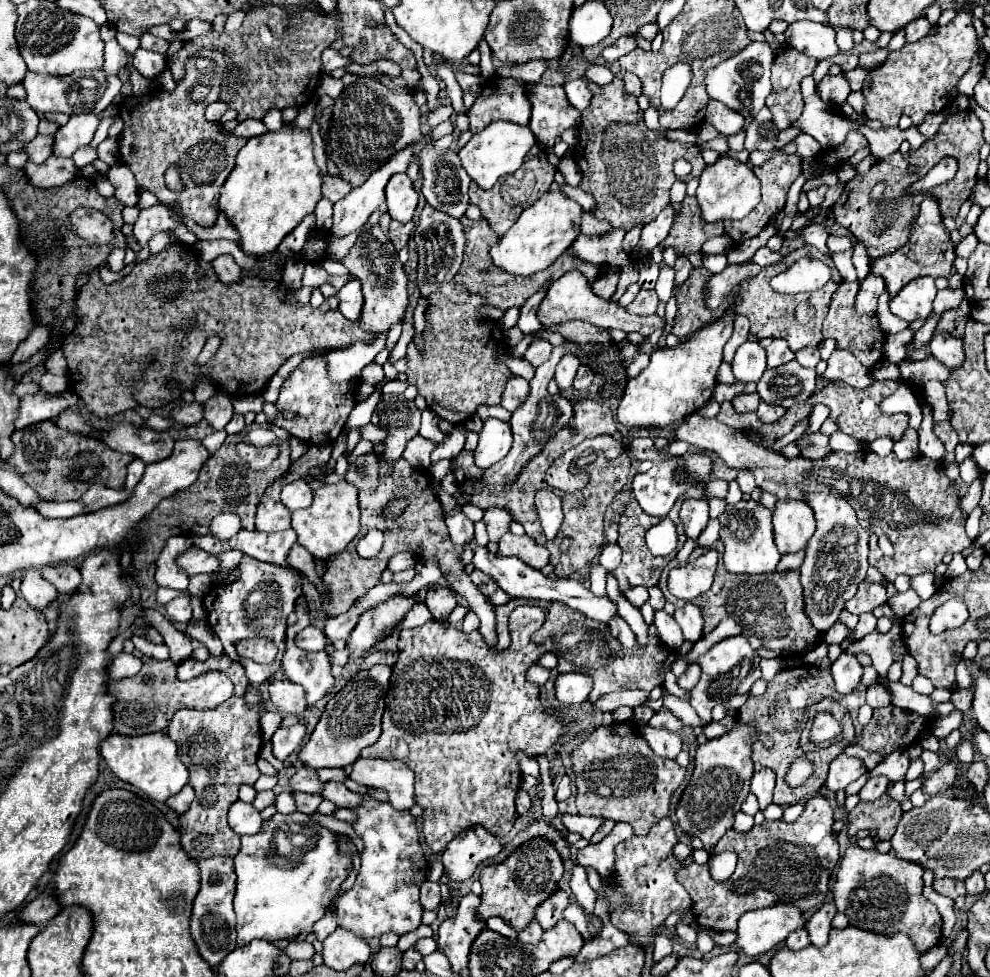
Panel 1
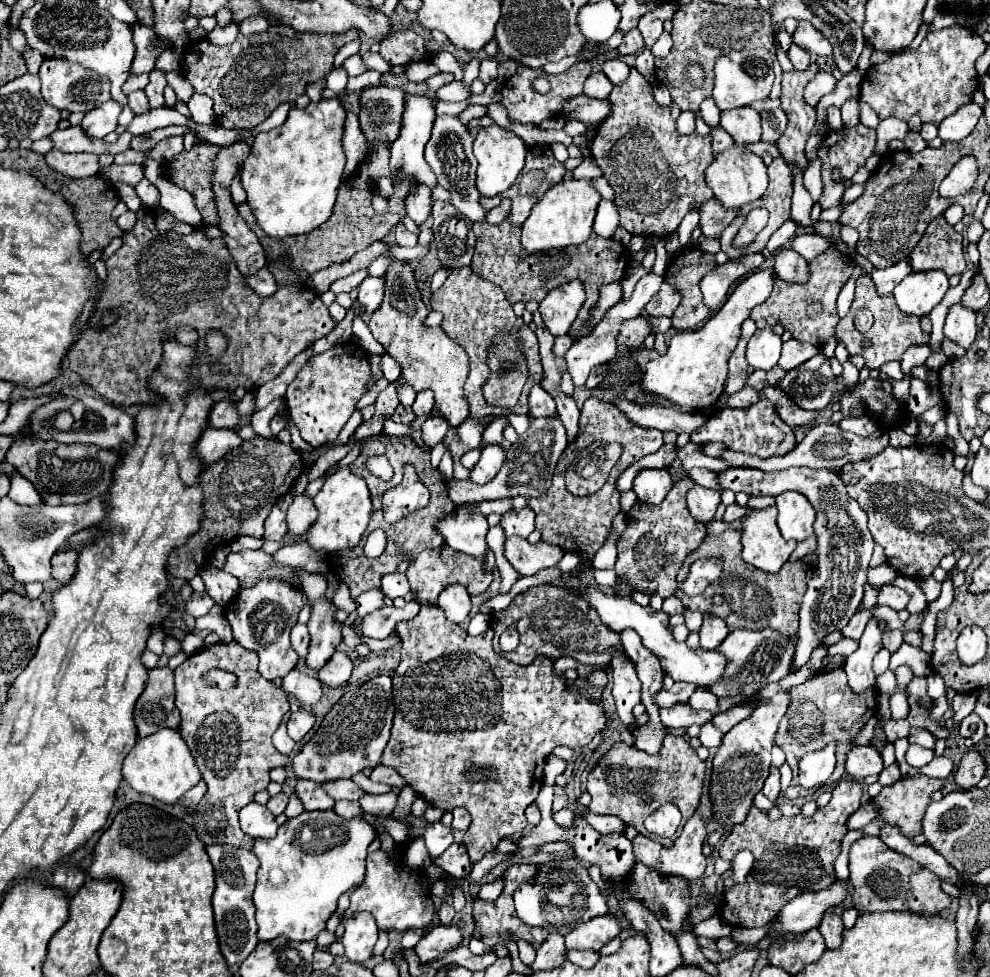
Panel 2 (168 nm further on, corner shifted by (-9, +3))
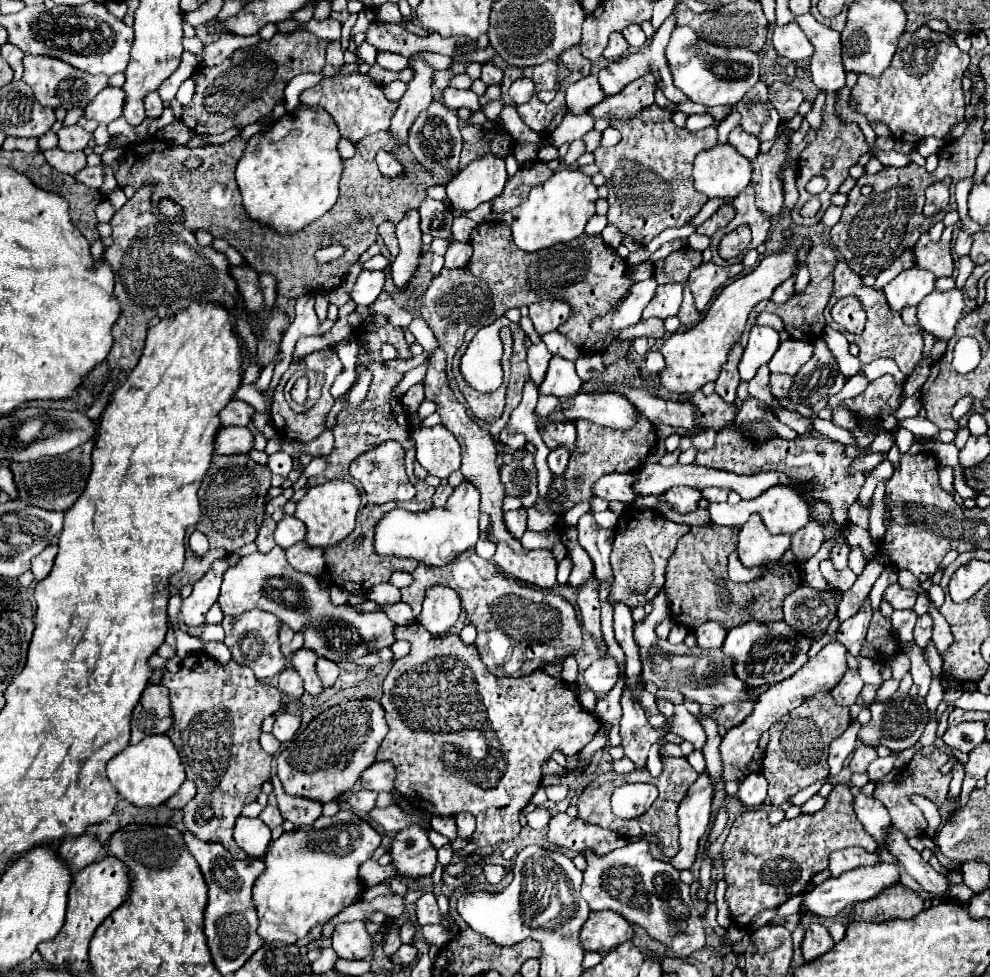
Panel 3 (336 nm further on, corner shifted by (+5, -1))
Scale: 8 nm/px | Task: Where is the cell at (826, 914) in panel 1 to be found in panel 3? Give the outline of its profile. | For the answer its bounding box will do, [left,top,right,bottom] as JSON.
[802,923,834,961]

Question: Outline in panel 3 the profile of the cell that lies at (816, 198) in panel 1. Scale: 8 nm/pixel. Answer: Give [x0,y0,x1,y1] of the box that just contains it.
[790,93,868,225]

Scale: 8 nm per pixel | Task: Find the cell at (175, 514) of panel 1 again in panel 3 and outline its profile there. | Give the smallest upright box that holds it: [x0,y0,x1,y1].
[170,455,272,589]

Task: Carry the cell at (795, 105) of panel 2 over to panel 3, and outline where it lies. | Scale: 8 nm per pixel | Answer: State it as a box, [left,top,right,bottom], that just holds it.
[752,131,788,217]

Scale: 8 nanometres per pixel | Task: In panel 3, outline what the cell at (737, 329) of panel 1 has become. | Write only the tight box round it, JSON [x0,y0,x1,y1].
[716,343,742,403]

